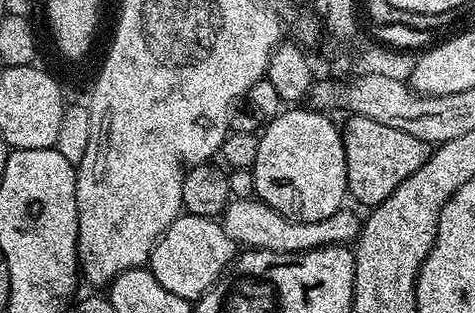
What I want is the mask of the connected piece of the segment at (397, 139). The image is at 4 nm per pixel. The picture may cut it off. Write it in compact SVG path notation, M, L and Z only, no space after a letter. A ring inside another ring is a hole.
M347 116L347 125L342 125L341 135L343 149L347 159L347 190L350 199L359 204L374 206L385 202L413 174L421 170L430 158L432 149L421 138L413 138L413 134L405 134L405 130L393 130L393 126L385 126L385 122L373 122L373 118Z

